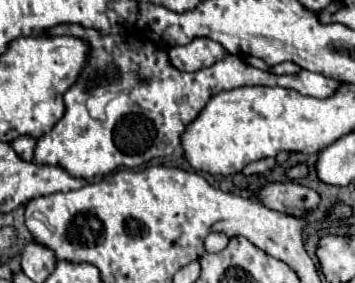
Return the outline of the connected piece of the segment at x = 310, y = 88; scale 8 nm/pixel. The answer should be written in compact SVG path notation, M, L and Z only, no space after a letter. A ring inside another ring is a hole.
M78 24L56 26L48 30L48 34L80 36L92 44L92 54L80 80L64 94L66 114L50 132L38 138L34 162L62 166L76 178L88 176L86 180L100 174L110 174L118 166L136 168L146 164L152 158L170 156L180 146L180 136L186 132L188 124L200 116L208 100L218 92L234 90L242 86L282 86L282 88L298 90L300 94L326 98L338 88L336 80L316 72L300 70L298 74L276 76L244 64L240 56L226 56L208 68L186 74L172 68L166 50L152 44L150 40L140 40L124 34L102 36L96 30L88 30ZM140 78L144 78L146 82L140 82ZM106 90L118 90L130 94L134 100L146 106L146 110L150 110L150 116L146 116L144 120L124 122L122 130L106 130L106 124L94 120L86 108L86 100L90 92L106 92Z

